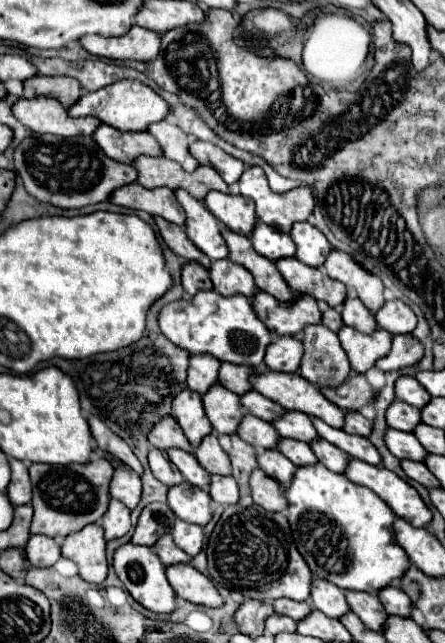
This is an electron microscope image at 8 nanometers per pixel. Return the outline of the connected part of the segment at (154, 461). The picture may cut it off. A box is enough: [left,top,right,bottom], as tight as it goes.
[148,448,184,486]

